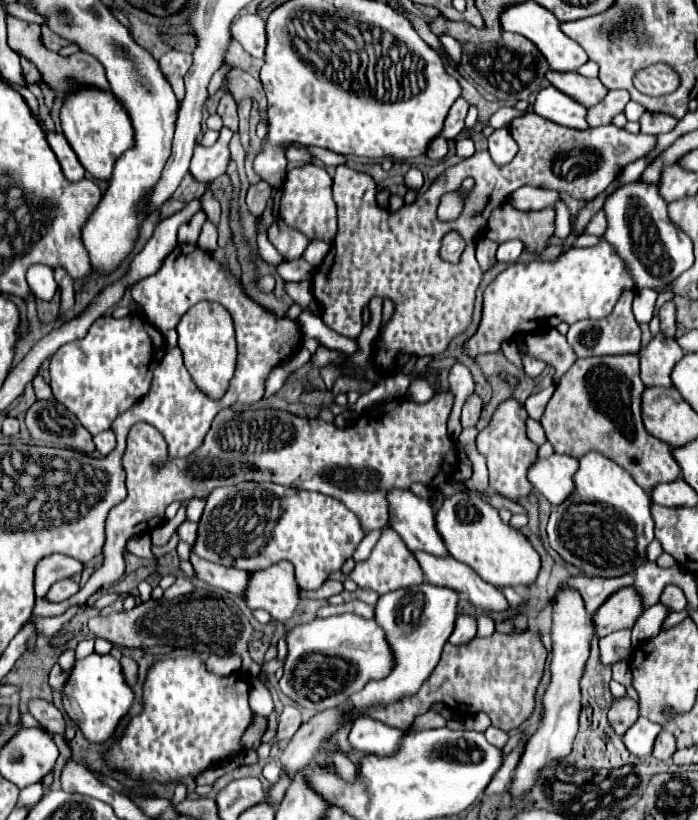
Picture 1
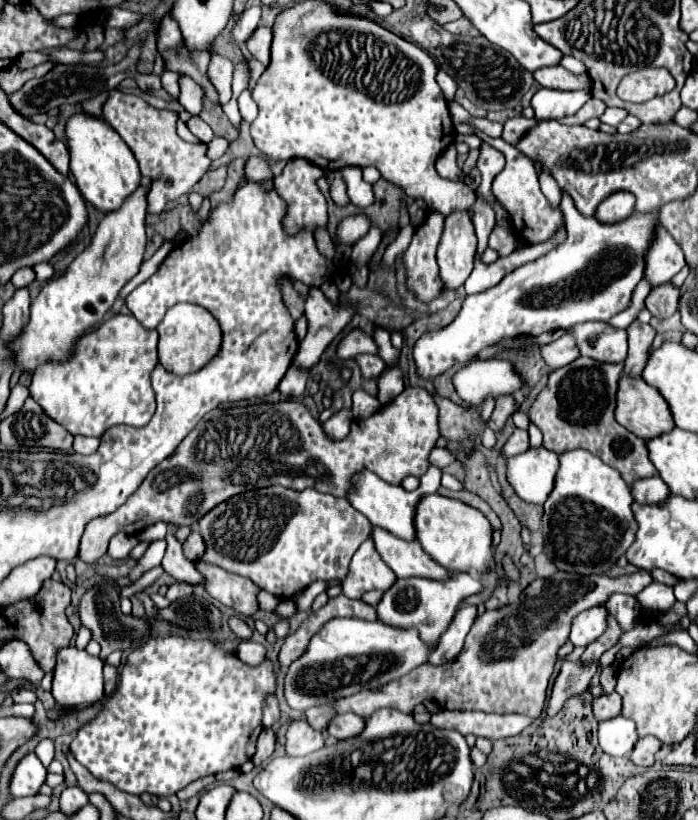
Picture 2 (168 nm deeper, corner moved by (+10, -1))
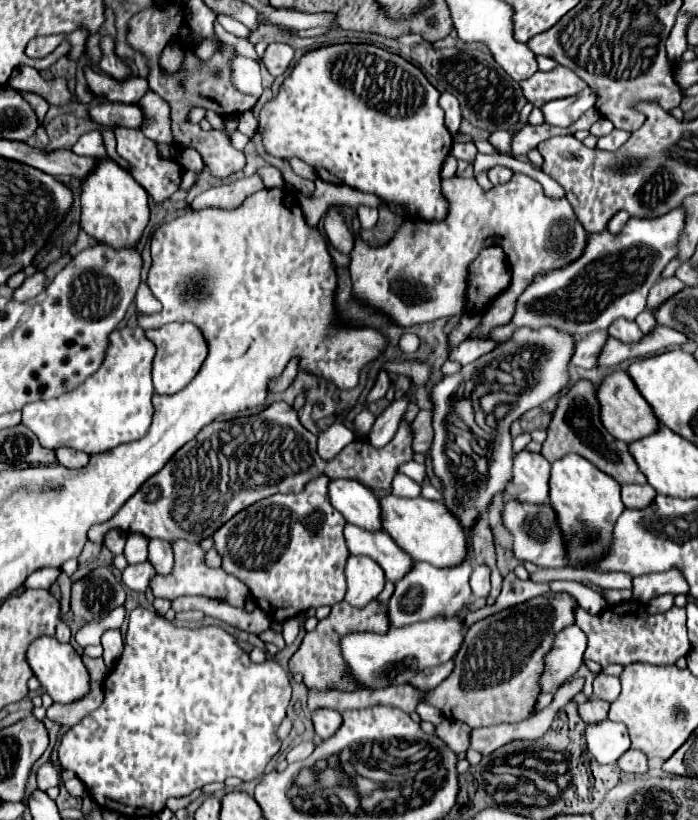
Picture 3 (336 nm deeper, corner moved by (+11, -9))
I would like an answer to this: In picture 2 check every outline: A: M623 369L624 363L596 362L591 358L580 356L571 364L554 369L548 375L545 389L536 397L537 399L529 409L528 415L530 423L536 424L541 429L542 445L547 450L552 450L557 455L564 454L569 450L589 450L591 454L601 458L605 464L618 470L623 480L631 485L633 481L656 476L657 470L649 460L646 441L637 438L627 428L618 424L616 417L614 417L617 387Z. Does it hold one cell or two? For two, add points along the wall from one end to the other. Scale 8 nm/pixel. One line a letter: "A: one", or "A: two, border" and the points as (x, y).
A: one

